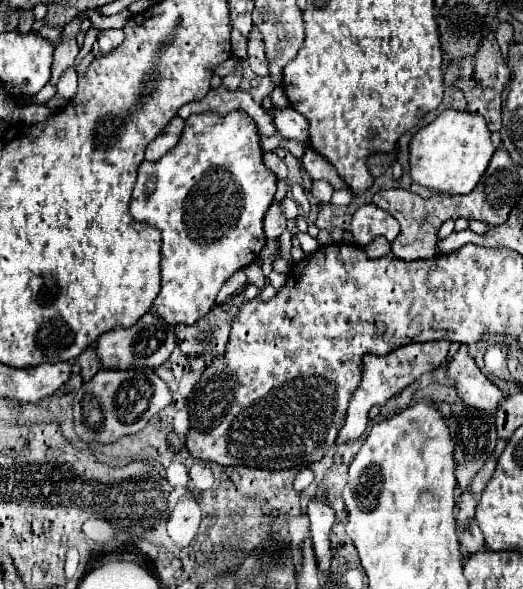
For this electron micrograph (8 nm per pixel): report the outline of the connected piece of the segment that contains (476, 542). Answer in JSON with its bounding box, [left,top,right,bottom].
[460,523,484,557]

